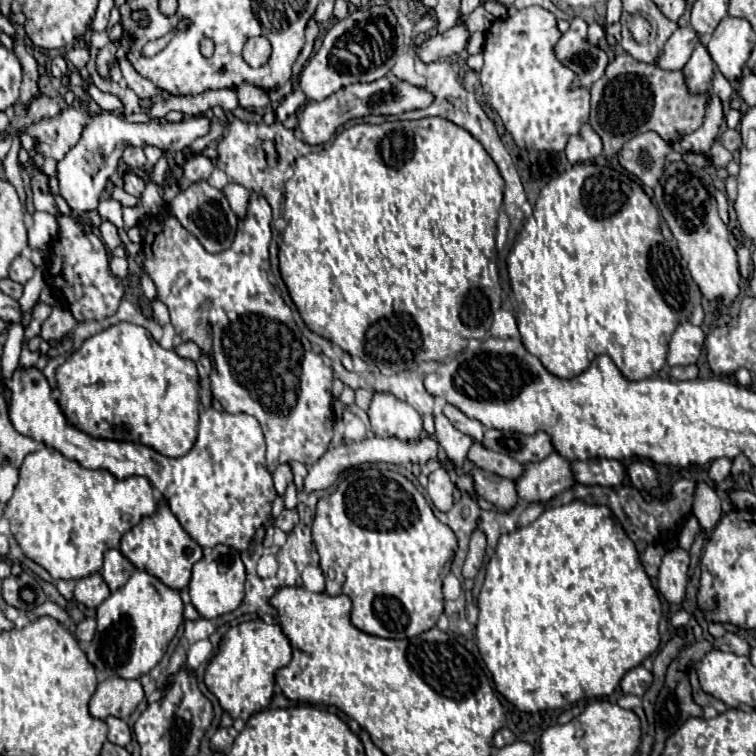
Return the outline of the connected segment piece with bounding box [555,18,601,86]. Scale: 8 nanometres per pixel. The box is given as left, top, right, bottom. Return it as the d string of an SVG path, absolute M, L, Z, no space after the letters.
M573 18L569 32L565 32L555 46L557 58L573 68L577 74L577 82L573 86L591 86L601 78L601 68L593 62L593 48L587 44L587 22L583 18Z

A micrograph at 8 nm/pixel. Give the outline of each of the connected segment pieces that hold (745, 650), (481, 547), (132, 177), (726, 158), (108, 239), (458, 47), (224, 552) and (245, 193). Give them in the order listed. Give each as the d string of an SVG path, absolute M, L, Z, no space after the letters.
M727 632L725 636L721 638L715 638L713 640L713 646L717 650L723 650L723 652L733 652L733 654L739 654L739 656L747 656L749 654L749 644L745 640L741 640L737 634L733 632Z
M475 530L471 534L471 542L469 542L469 552L467 552L467 560L463 566L463 578L475 578L477 572L481 570L483 564L483 554L485 554L485 534L481 530Z
M125 172L125 176L123 176L123 188L125 188L125 192L129 192L131 196L135 196L137 200L141 200L141 194L143 194L143 190L145 190L145 182L143 182L143 178L141 176L137 176L135 172Z
M715 142L715 144L711 146L711 150L709 150L709 158L711 158L711 162L713 162L715 168L725 168L725 166L733 160L733 154L727 152L727 150L721 146L721 142Z
M109 220L101 222L101 226L99 226L99 232L102 241L109 251L114 250L121 244L119 232L117 232L117 226L115 226L113 222L109 222Z
M455 26L445 34L431 34L417 46L417 58L425 64L431 64L439 58L455 56L467 46L469 32L465 26Z
M223 544L215 548L205 548L203 558L193 566L193 578L189 584L191 604L203 618L217 618L221 614L233 612L243 602L243 582L245 582L245 566L237 550L227 548Z
M227 184L223 188L223 194L227 196L231 210L237 214L237 218L243 218L247 212L247 202L249 202L249 190L243 188L241 184Z

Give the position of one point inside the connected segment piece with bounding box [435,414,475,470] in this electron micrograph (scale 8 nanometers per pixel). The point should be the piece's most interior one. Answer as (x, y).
(456, 444)

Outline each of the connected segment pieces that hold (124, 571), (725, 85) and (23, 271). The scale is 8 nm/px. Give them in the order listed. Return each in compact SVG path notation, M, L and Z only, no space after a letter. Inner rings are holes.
M119 550L105 552L105 566L101 570L101 576L107 582L111 592L121 588L129 580L129 576L133 574L133 570L135 570L133 564Z
M715 72L715 78L713 78L713 92L721 98L721 102L725 102L725 100L731 98L733 86L731 86L731 82L727 82L727 80L723 78L721 72Z
M19 256L19 258L15 258L13 264L11 264L9 278L15 280L15 282L19 282L19 284L25 284L25 282L33 276L33 272L35 272L33 262L31 262L29 258L25 258L25 256Z

